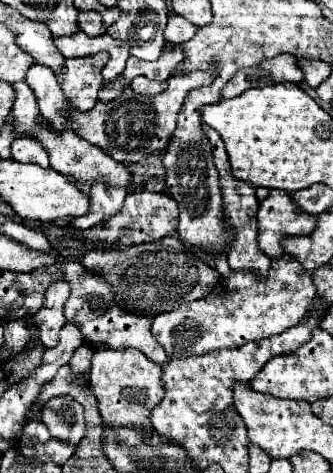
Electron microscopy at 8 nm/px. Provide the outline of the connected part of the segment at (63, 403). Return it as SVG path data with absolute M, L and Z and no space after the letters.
M70 395L54 397L42 407L42 423L58 441L78 445L84 437L84 407Z

